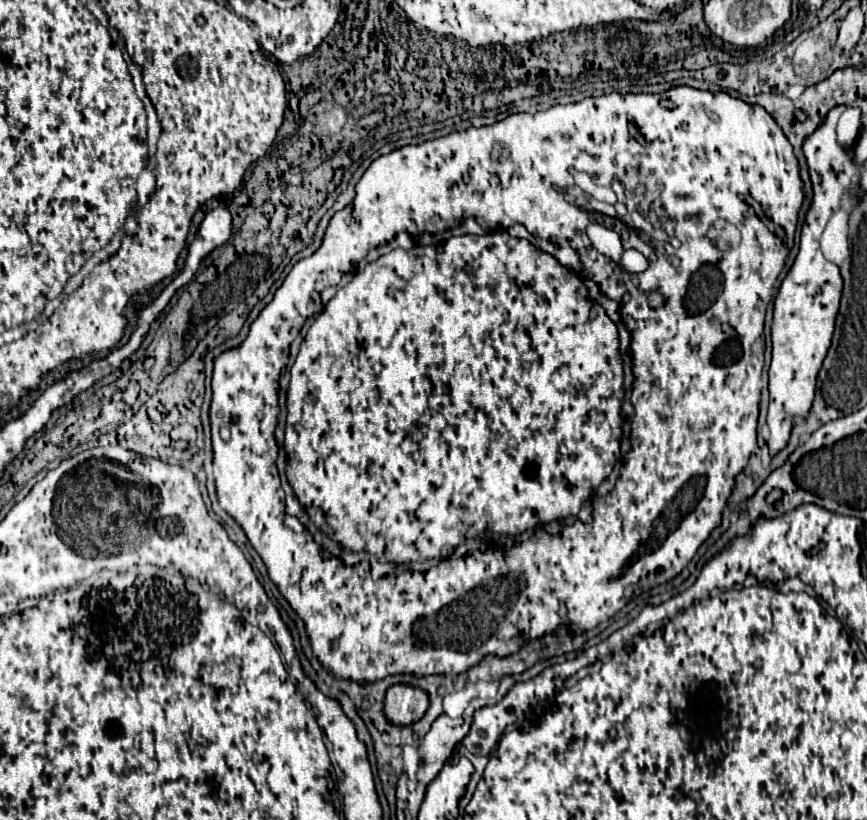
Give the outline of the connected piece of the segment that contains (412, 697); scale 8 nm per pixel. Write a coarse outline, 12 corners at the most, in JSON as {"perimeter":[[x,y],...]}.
{"perimeter":[[391,686],[385,718],[393,726],[411,726],[427,712],[423,690]]}

